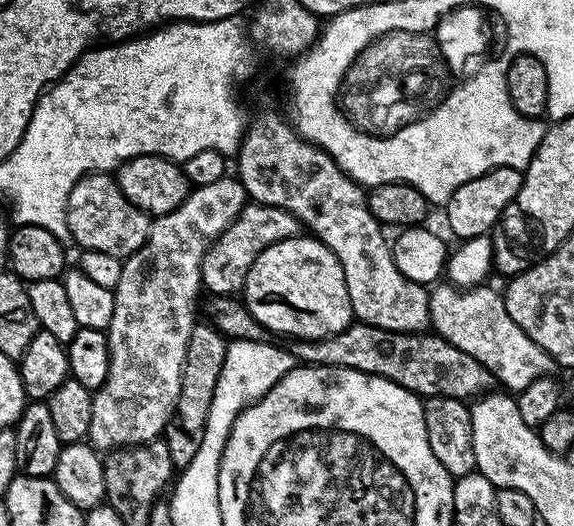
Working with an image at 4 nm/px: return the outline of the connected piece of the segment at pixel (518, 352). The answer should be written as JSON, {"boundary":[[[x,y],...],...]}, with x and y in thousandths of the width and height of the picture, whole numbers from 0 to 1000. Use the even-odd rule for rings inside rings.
{"boundary":[[[763,540],[749,551],[749,620],[754,633],[767,637],[780,654],[815,669],[822,684],[843,692],[850,707],[875,726],[883,743],[901,745],[920,738],[936,719],[960,709],[958,679],[927,648],[920,637],[885,601],[882,568],[852,540],[817,548],[789,540]]]}

